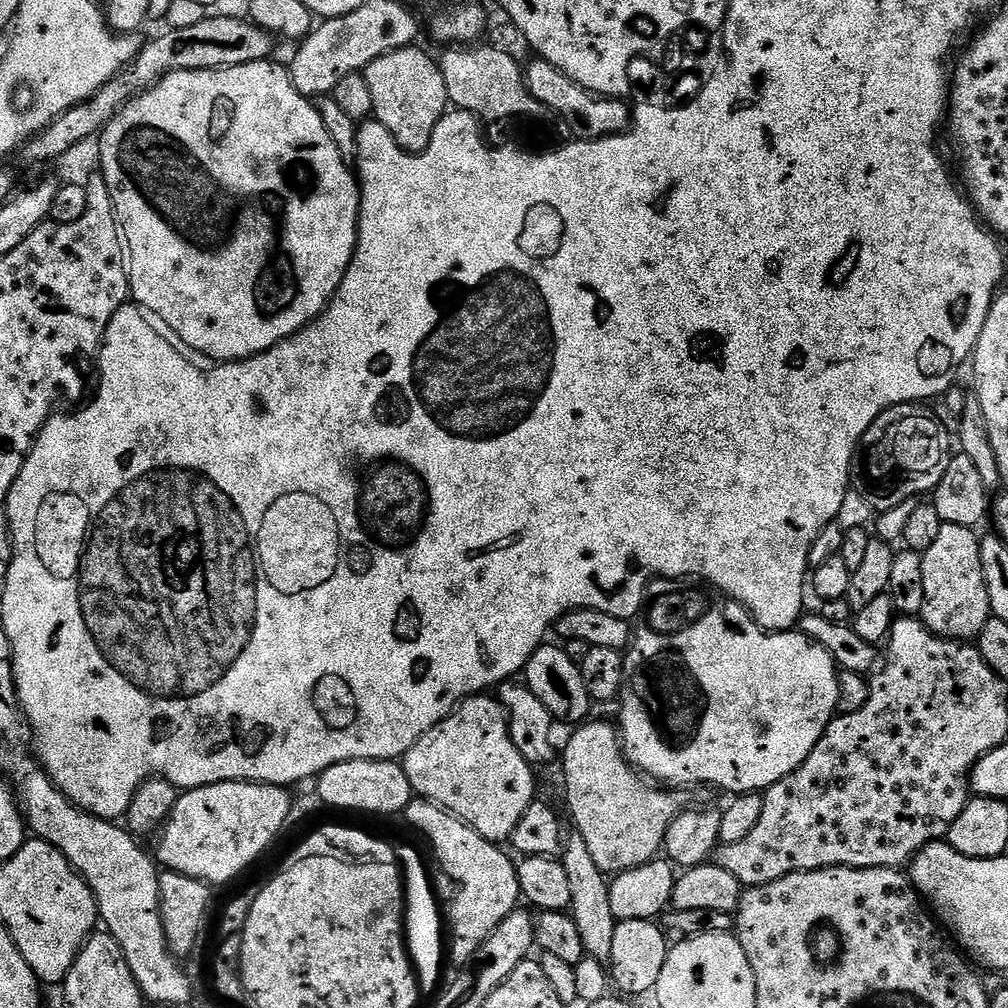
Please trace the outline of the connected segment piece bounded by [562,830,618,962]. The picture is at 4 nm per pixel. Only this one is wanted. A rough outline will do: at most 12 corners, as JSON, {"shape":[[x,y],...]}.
{"shape":[[582,834],[564,837],[570,914],[591,959],[610,958],[609,881]]}

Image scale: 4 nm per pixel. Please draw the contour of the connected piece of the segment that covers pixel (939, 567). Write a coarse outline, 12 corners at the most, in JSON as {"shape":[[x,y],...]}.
{"shape":[[945,523],[922,553],[919,619],[975,641],[992,616],[981,537]]}

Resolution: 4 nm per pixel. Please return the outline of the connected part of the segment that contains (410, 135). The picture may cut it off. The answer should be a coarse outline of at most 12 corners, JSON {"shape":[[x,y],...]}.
{"shape":[[420,46],[363,74],[374,119],[399,148],[430,146],[450,108],[439,63]]}

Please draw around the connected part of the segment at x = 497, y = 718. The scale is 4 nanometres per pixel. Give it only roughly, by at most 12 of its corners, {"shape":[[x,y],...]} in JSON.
{"shape":[[492,694],[461,700],[402,767],[493,842],[537,795]]}

